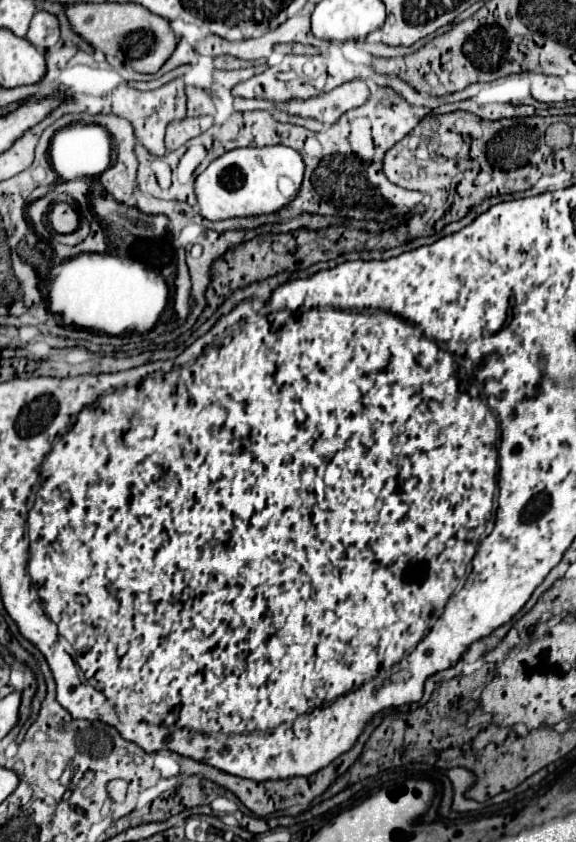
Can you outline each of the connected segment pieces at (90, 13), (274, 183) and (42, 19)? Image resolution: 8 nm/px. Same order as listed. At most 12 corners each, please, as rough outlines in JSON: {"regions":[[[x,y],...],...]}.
{"regions":[[[137,3],[67,7],[73,31],[139,73],[179,41]],[[285,145],[239,147],[195,179],[199,213],[285,207],[303,181]],[[37,11],[27,39],[39,49],[59,41],[59,19]]]}

